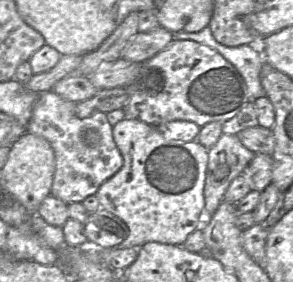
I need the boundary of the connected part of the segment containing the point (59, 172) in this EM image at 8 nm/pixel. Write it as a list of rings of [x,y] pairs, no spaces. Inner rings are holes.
[[[53,90],[41,92],[35,102],[27,132],[46,139],[55,155],[51,194],[65,203],[82,202],[96,194],[99,187],[123,165],[123,157],[113,139],[113,127],[106,113],[96,112],[85,118],[75,114],[78,102],[60,97]]]

